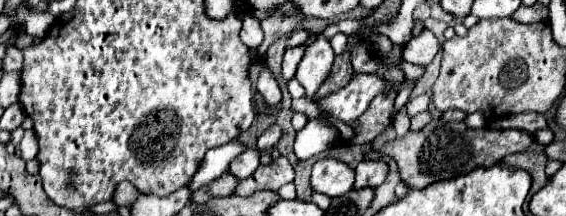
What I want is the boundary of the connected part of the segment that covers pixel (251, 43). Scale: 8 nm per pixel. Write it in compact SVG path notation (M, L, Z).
M253 16L243 18L243 28L241 28L241 42L251 50L257 52L257 48L263 42L263 30L259 26L259 20Z

